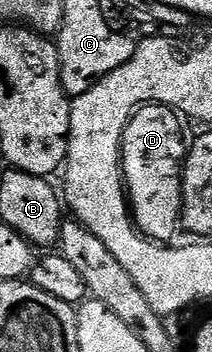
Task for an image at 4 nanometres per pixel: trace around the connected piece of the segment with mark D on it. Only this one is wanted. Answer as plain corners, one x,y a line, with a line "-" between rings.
146,103
135,111
125,126
122,146
119,150
122,159
123,181
126,183
126,196
130,207
130,216
138,231
152,242
170,244
180,234
182,220
182,177
185,156
188,152
180,128
179,115
169,106
158,103

